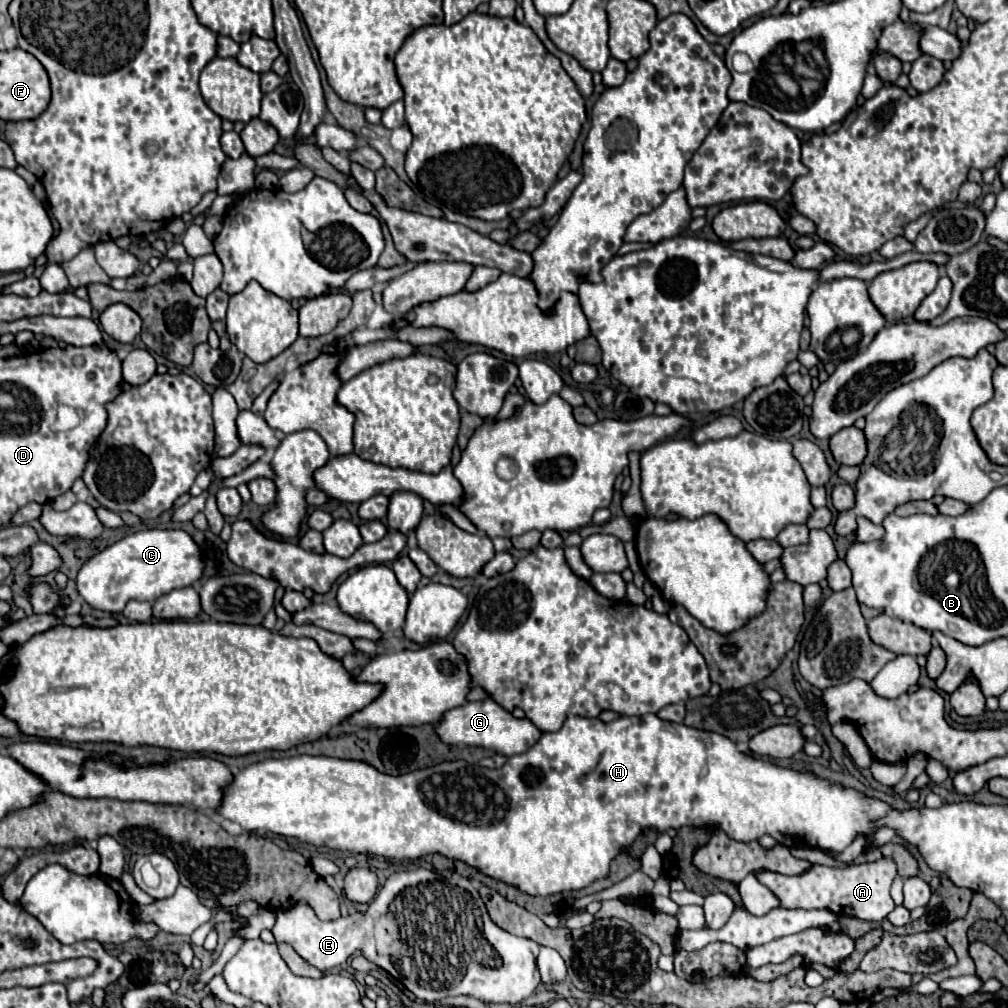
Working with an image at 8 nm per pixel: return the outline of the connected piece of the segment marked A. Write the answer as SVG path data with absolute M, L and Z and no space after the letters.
M888 858L856 864L846 868L828 868L828 866L812 866L808 872L800 876L782 876L776 872L758 872L758 880L774 892L784 908L830 908L830 912L838 916L854 916L860 920L884 920L894 910L894 900L890 896L890 884L896 878L894 862Z

